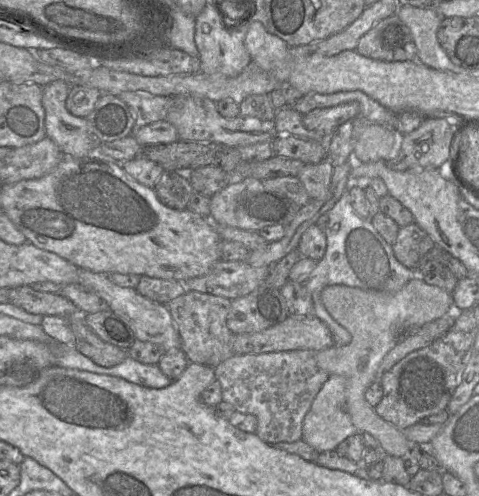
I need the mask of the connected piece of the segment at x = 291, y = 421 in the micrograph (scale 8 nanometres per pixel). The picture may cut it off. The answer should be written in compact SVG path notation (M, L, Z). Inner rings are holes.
M291 350L262 354L234 355L214 367L215 379L220 382L222 399L237 412L252 414L258 420L256 435L266 443L295 442L302 439L303 422L312 403L330 374L321 369L314 350Z

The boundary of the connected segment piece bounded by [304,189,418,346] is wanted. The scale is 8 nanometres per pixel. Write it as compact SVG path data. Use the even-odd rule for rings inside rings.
M349 189L328 212L329 223L325 230L327 248L322 259L304 283L311 294L314 310L313 316L322 320L330 329L335 346L344 346L352 341L351 334L337 323L324 306L322 290L330 285L347 285L368 292L396 293L406 283L418 276L417 271L401 264L394 255L393 247L387 243L374 228L371 220L360 217L351 205Z

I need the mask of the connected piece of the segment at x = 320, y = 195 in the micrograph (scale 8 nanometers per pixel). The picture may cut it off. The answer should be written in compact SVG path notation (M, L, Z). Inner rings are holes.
M326 159L320 163L305 164L297 177L311 199L325 199L330 188L334 164Z

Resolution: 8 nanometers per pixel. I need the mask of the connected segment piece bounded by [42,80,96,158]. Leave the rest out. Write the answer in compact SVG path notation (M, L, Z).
M57 80L43 87L42 104L45 111L46 136L62 151L65 157L88 157L96 147L96 137L88 120L72 115L66 108L66 99L70 86L64 81Z

